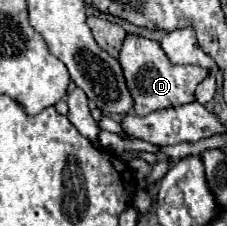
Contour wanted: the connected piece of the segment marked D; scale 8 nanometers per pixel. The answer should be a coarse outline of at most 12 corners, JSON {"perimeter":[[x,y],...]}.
{"perimeter":[[126,37],[118,61],[134,115],[196,101],[200,65],[172,65],[156,41]]}

